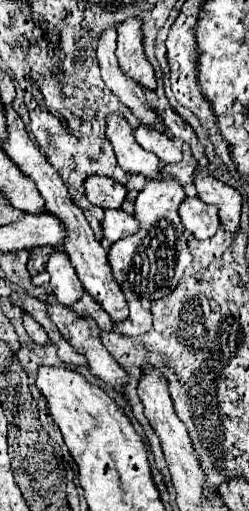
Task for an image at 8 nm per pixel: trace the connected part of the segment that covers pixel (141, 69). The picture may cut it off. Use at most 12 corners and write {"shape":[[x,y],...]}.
{"shape":[[140,18],[118,26],[116,58],[138,84],[156,88]]}

